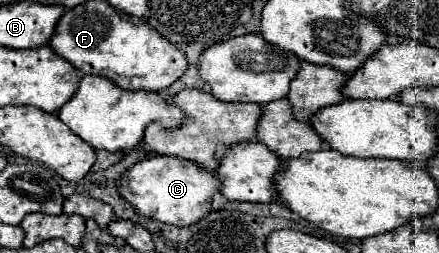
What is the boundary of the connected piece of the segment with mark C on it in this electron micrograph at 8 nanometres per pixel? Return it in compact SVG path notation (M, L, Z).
M152 156L132 166L116 182L122 198L126 198L142 216L156 218L164 224L192 226L210 214L214 194L222 190L222 182L216 174L204 170L192 160L176 156Z

